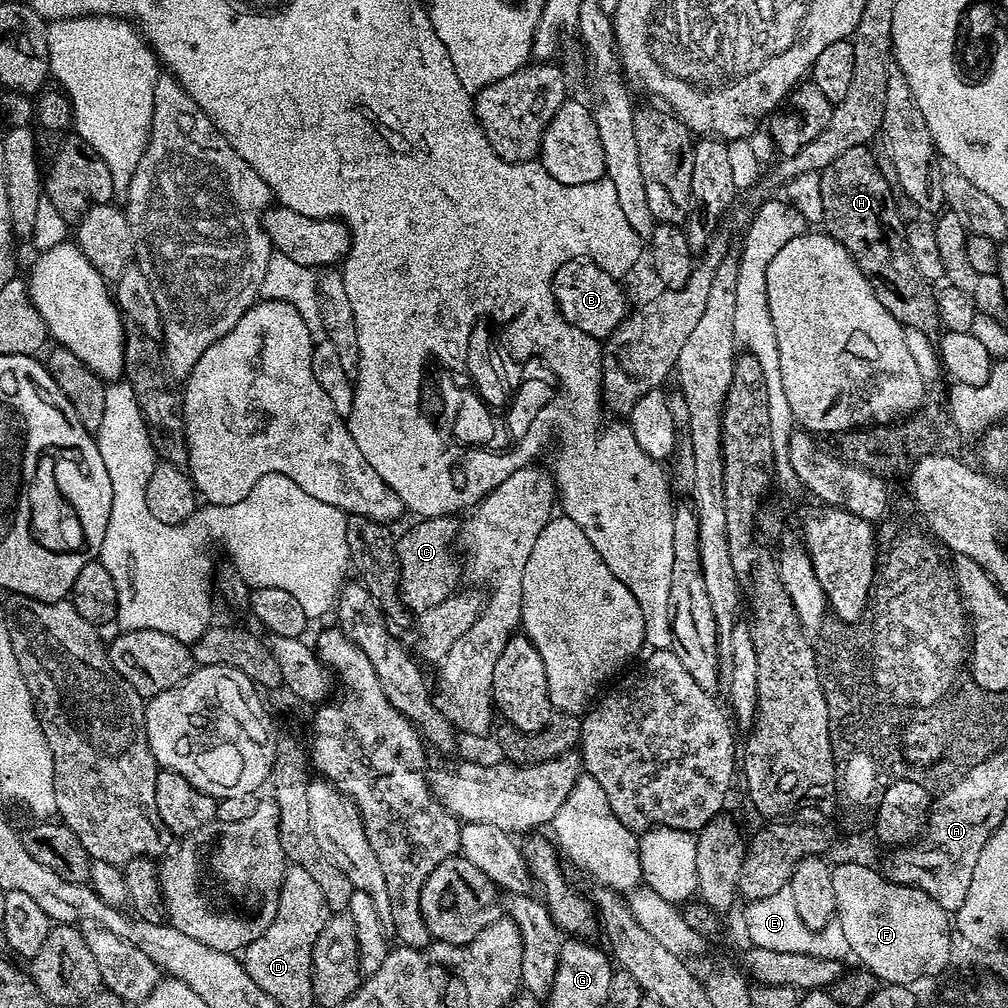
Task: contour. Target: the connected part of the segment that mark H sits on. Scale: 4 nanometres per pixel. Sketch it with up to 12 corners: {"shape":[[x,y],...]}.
{"shape":[[862,144],[820,173],[823,227],[878,302],[935,341],[937,289]]}

